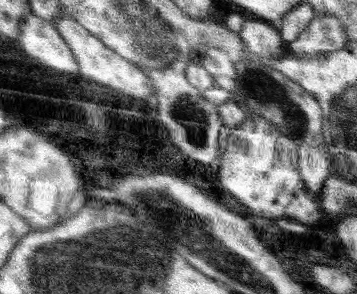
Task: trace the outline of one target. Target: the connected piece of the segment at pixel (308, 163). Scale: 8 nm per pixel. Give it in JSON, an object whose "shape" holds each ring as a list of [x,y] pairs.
{"shape":[[[301,144],[298,145],[298,172],[308,192],[318,194],[324,181],[332,174],[331,160],[324,148]]]}

